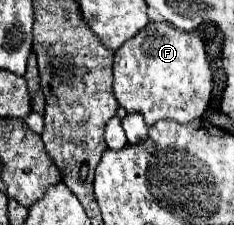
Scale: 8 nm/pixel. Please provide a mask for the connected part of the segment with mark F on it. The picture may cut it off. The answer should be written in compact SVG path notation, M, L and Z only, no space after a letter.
M148 22L114 54L114 96L128 112L140 112L146 126L170 118L180 124L202 118L210 106L212 70L198 34L176 30L172 24Z

